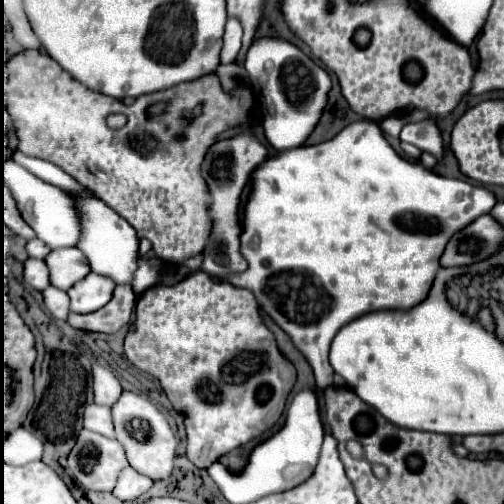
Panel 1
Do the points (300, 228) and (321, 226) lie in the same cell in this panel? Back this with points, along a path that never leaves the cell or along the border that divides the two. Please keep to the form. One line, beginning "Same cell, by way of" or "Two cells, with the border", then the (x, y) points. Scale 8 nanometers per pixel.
Same cell, by way of (316, 217)

